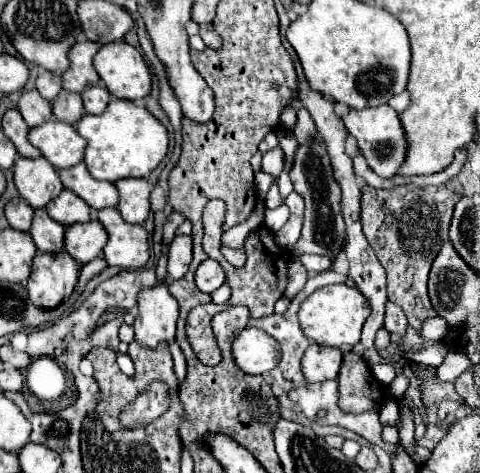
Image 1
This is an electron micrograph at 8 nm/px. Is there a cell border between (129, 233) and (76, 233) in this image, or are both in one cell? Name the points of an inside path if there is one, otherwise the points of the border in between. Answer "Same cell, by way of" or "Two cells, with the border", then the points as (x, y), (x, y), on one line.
Two cells, with the border (94, 217), (96, 219), (99, 219), (99, 222), (105, 227), (105, 230), (108, 234), (108, 242), (104, 245), (101, 256)

